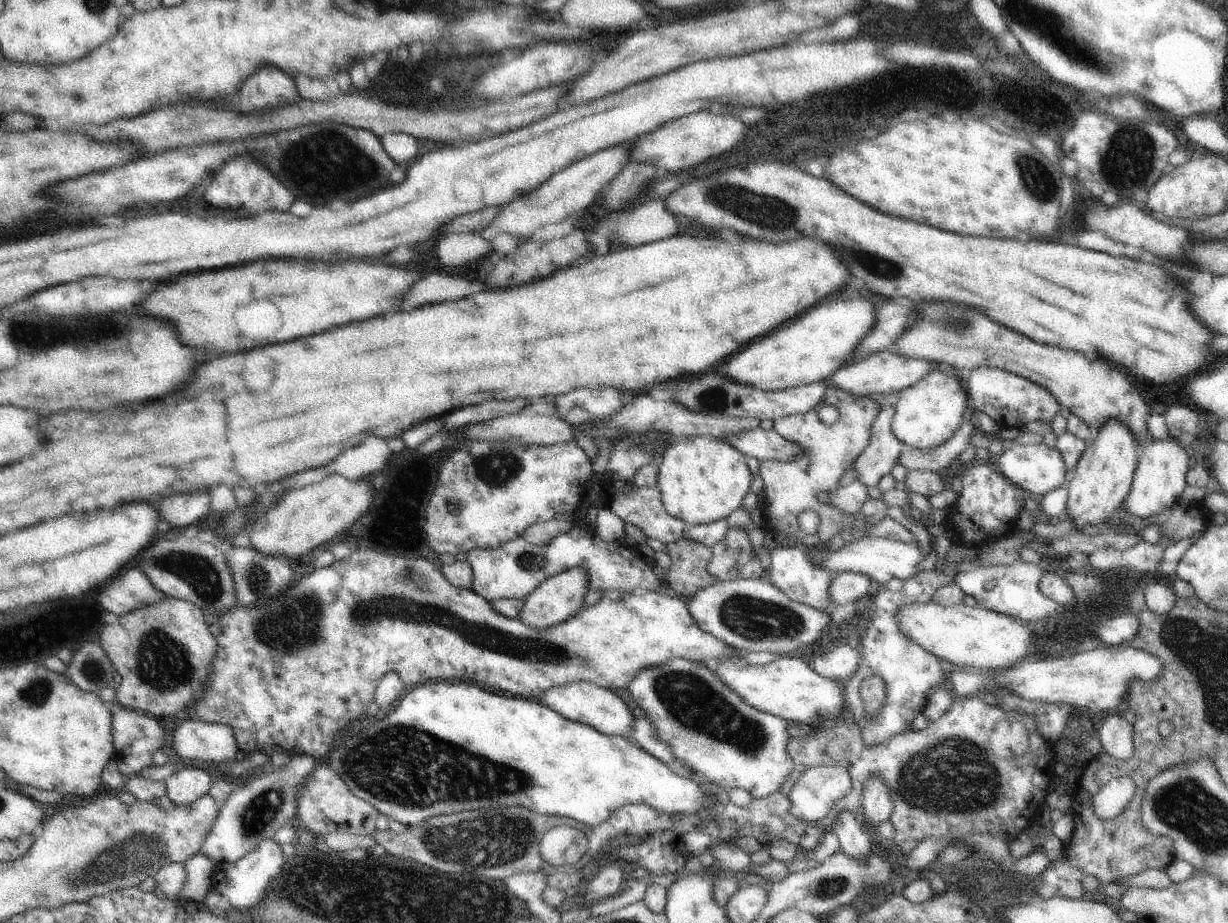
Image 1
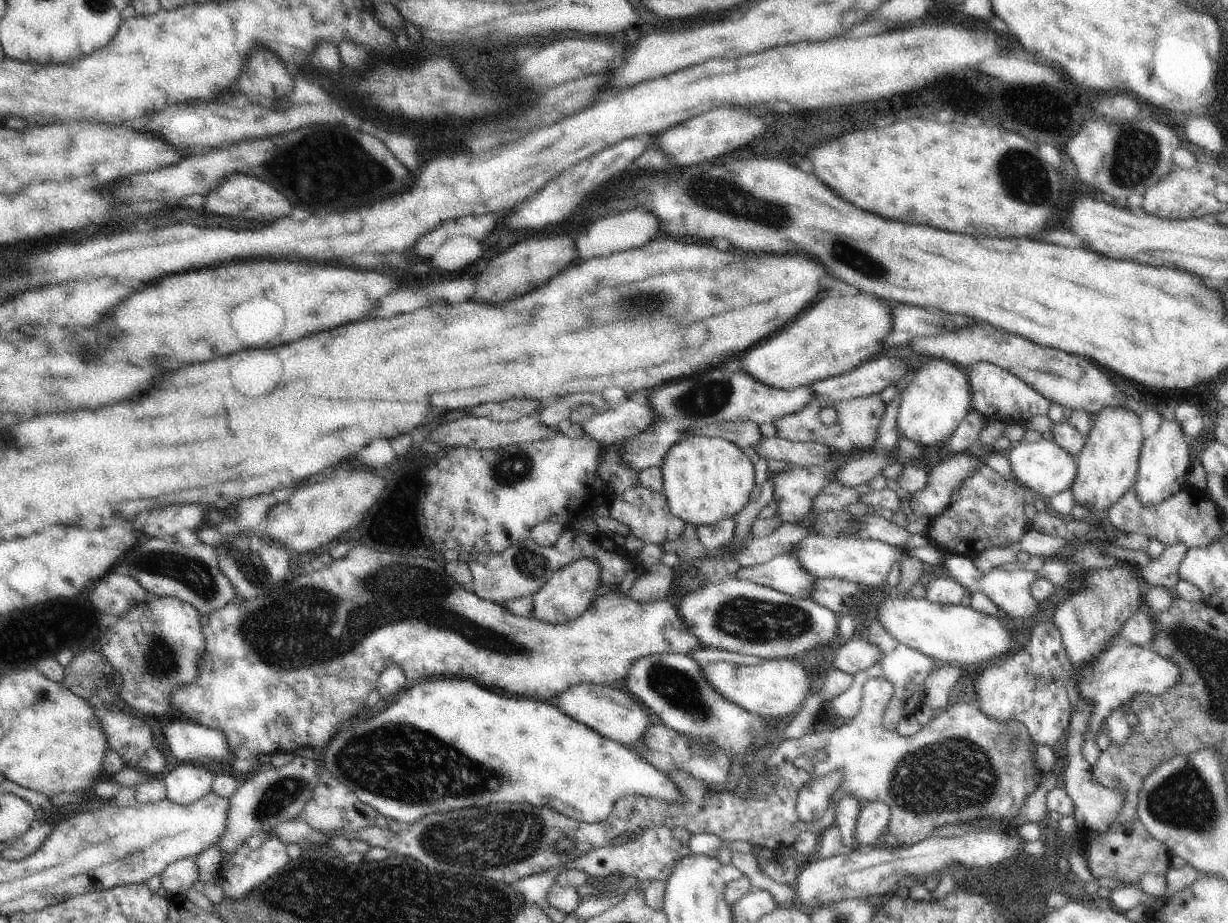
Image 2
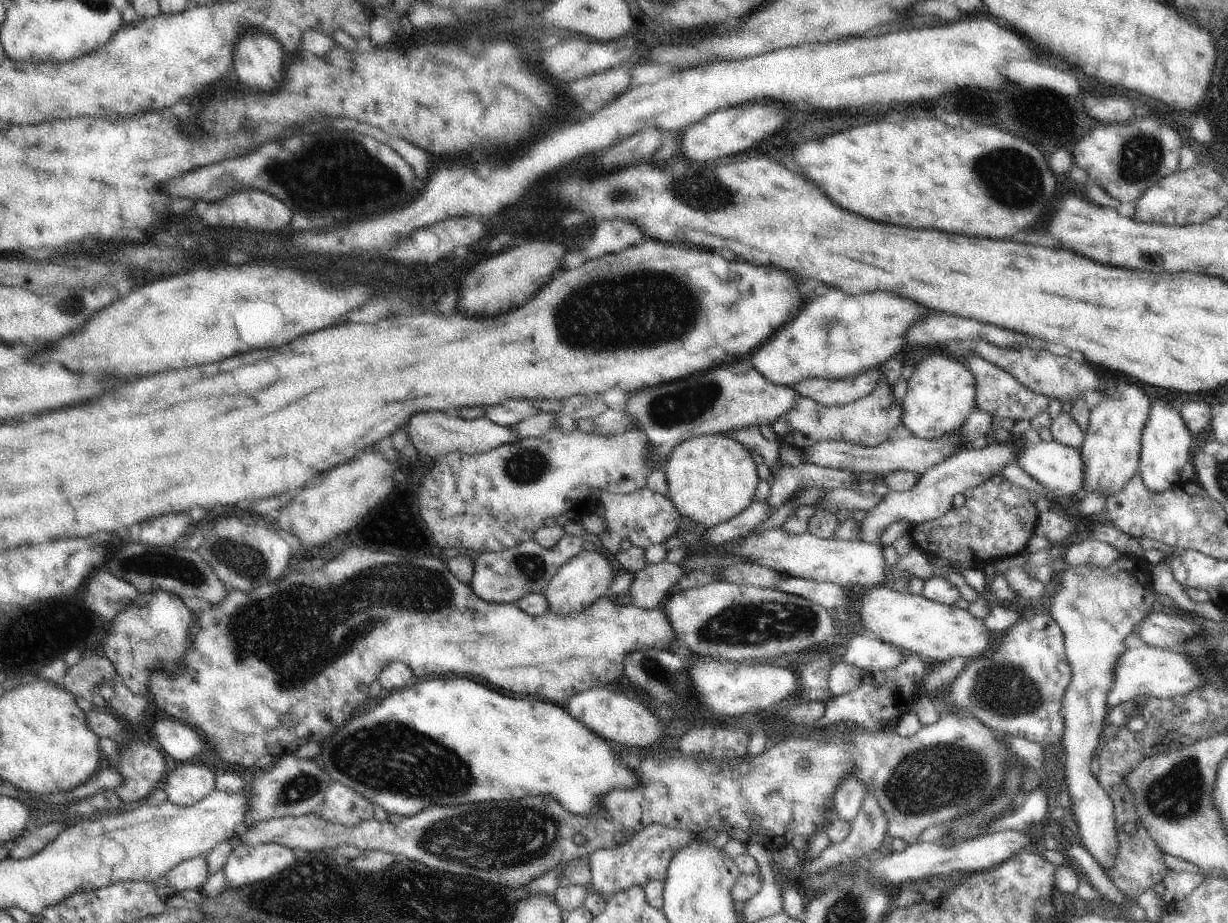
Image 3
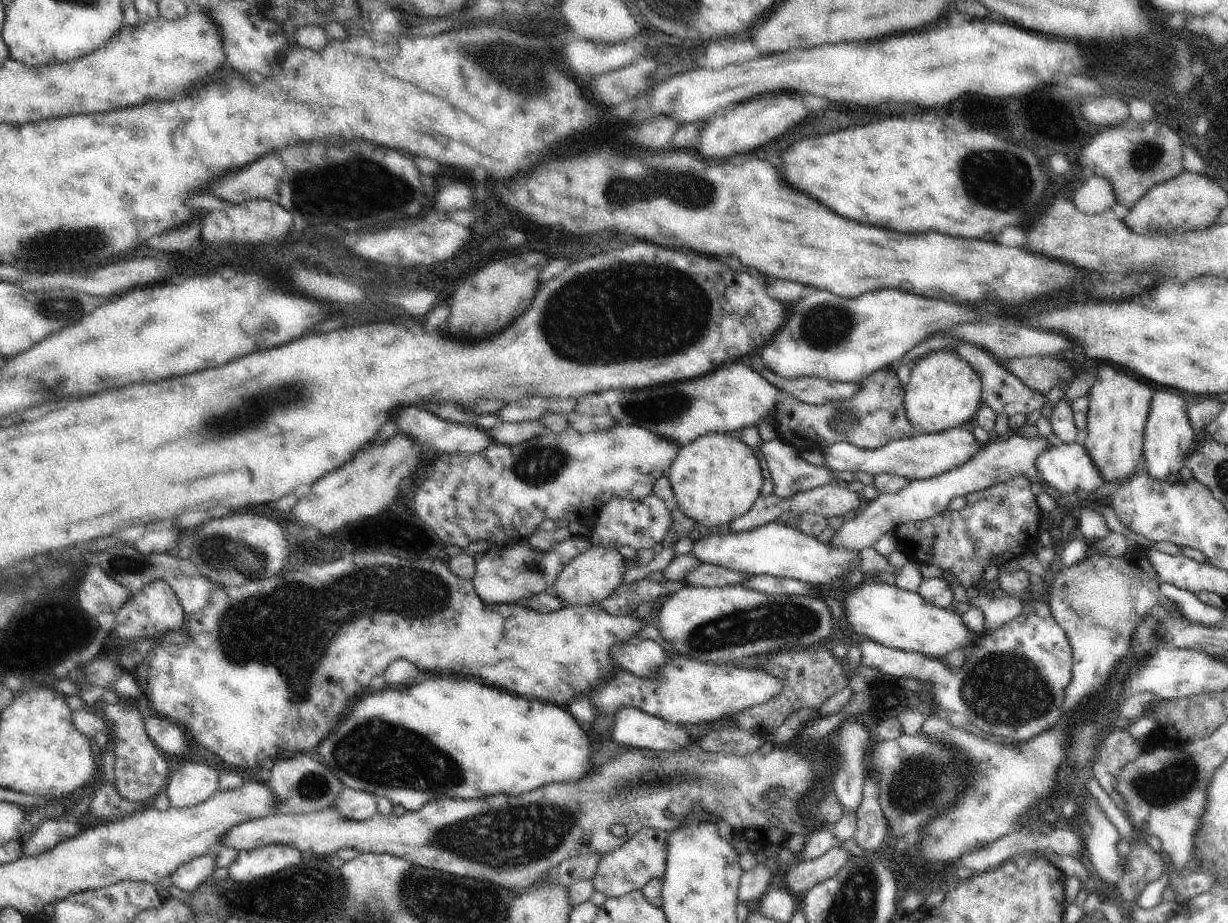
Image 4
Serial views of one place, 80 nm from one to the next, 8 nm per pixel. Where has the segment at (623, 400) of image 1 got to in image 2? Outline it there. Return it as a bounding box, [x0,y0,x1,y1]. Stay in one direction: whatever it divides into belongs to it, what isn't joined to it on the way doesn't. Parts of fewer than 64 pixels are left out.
[536,393,608,427]

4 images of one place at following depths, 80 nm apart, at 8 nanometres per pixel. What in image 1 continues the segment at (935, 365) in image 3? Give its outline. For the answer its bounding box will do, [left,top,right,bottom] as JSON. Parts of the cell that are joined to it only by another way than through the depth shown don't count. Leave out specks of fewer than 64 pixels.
[892,369,971,450]

